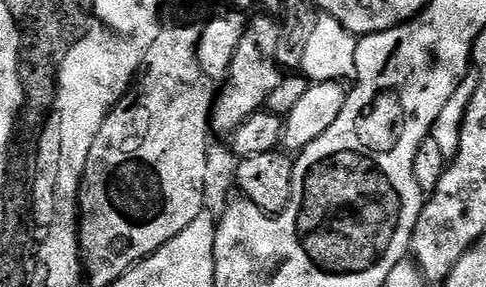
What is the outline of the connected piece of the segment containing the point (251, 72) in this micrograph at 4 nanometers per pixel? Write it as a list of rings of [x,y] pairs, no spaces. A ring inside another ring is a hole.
[[[252,17],[245,28],[245,36],[241,36],[241,44],[237,44],[237,52],[233,56],[233,64],[229,64],[229,72],[221,89],[218,91],[214,107],[211,112],[210,129],[224,136],[235,133],[235,129],[249,116],[264,109],[277,88],[281,79],[281,67],[275,58],[277,40],[281,29],[280,23],[274,17]]]

